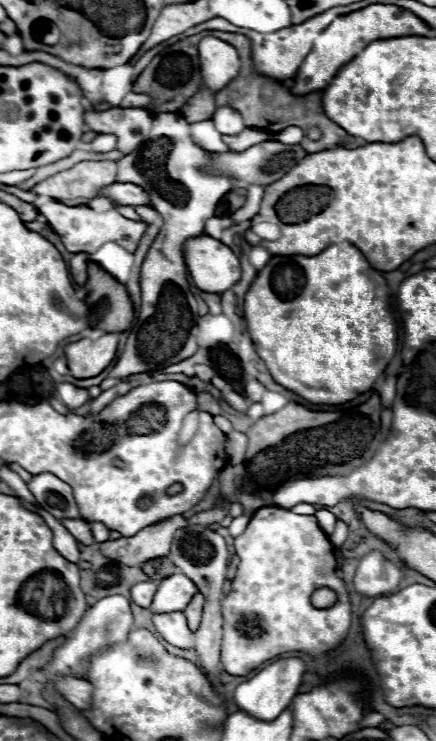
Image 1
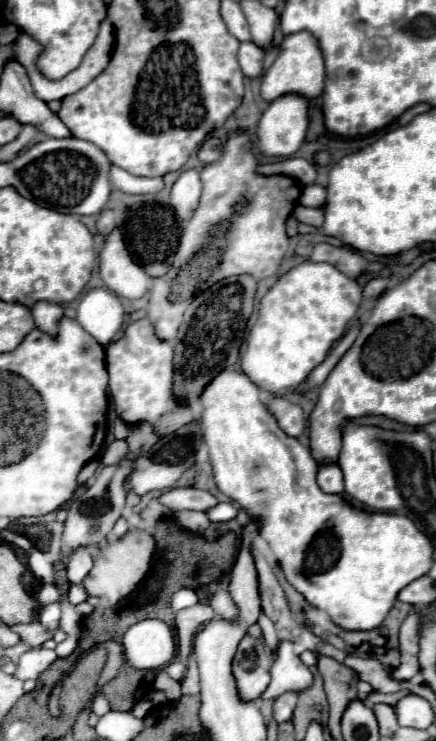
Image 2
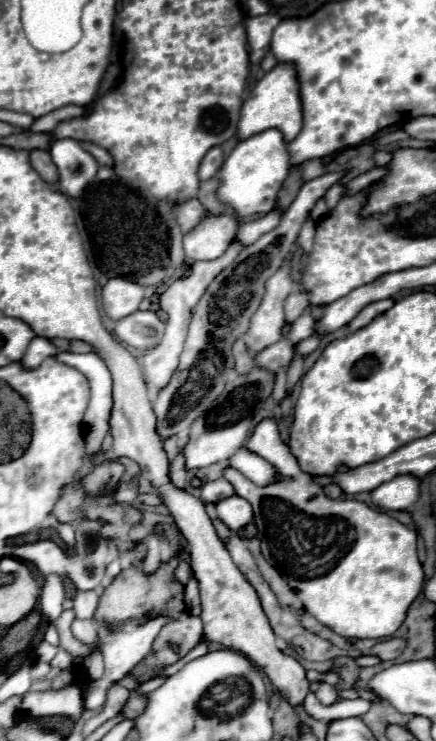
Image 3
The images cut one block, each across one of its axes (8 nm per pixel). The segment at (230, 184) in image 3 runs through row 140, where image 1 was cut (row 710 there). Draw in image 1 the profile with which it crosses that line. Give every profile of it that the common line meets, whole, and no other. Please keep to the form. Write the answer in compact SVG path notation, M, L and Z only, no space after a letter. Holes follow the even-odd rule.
M288 658L288 660L278 660L266 668L262 668L254 678L248 682L242 682L236 692L234 692L234 702L238 710L246 712L252 718L260 718L262 722L270 722L278 718L280 712L284 712L292 698L298 694L298 686L302 682L304 674L304 662L300 658Z

